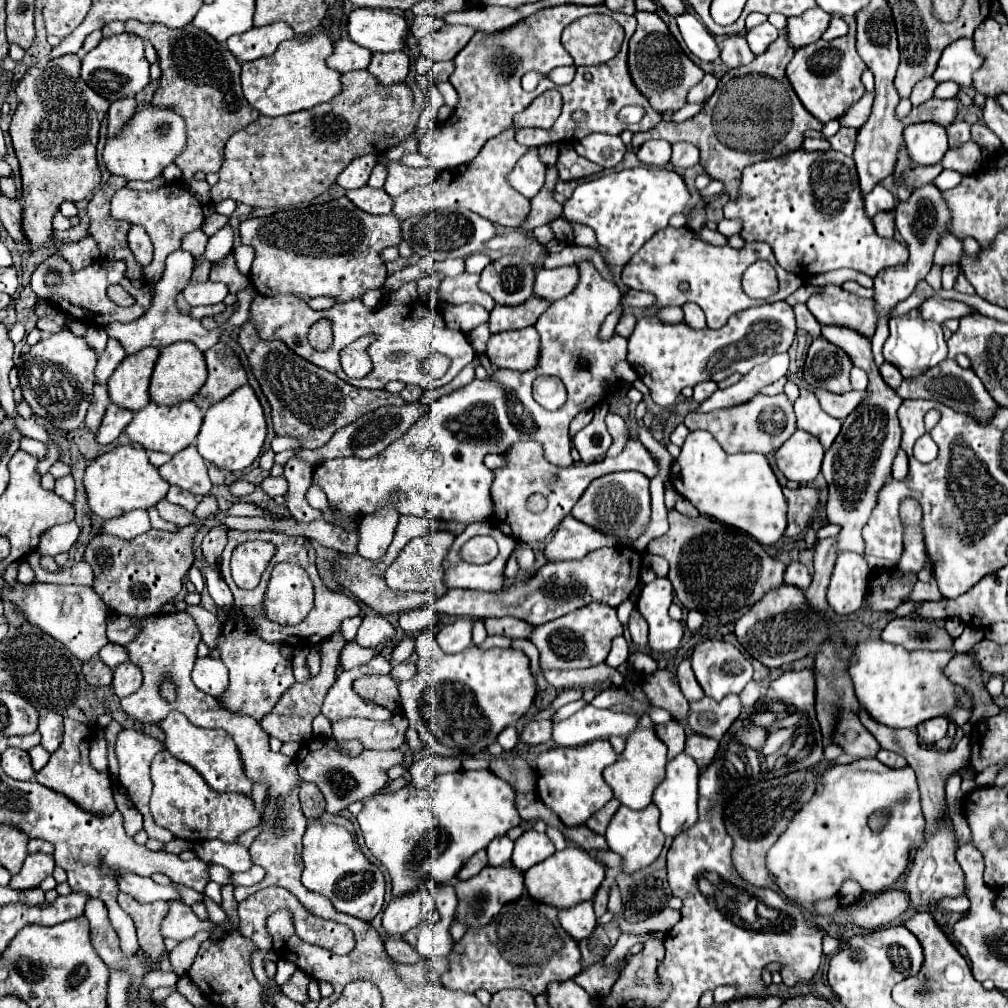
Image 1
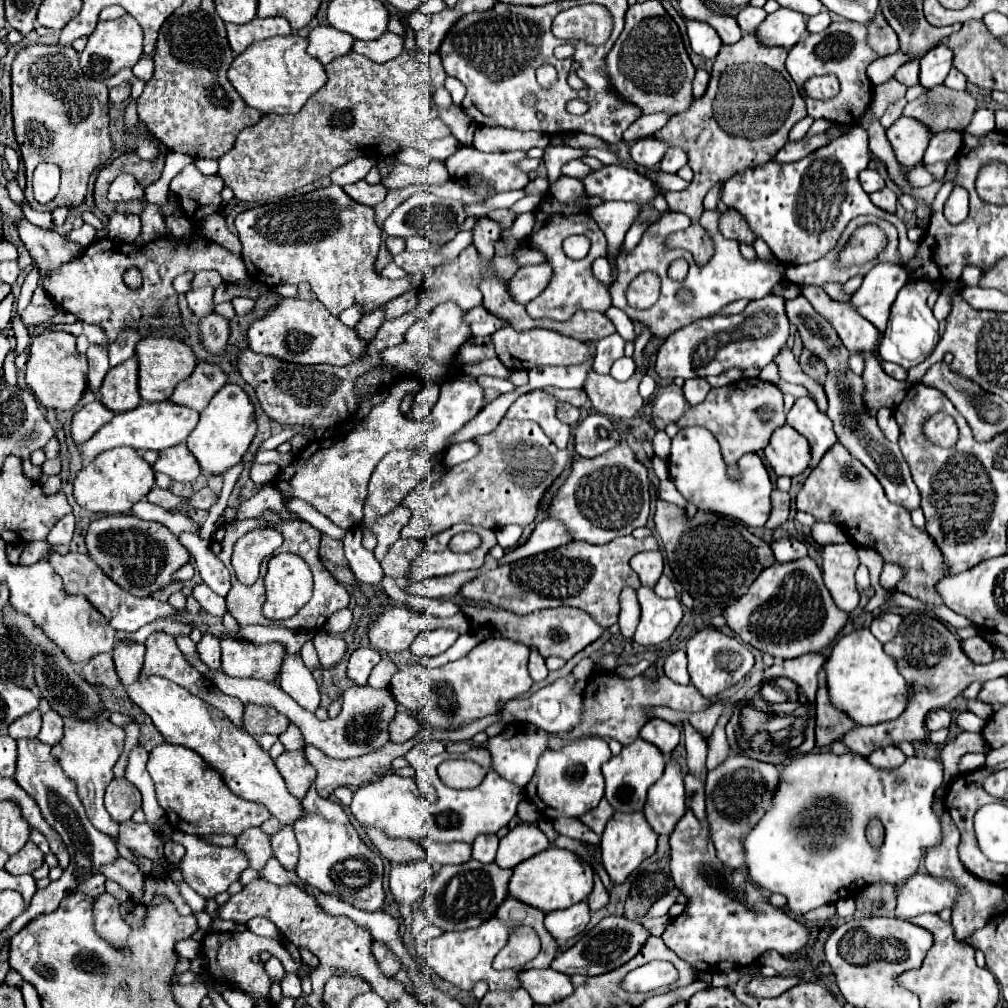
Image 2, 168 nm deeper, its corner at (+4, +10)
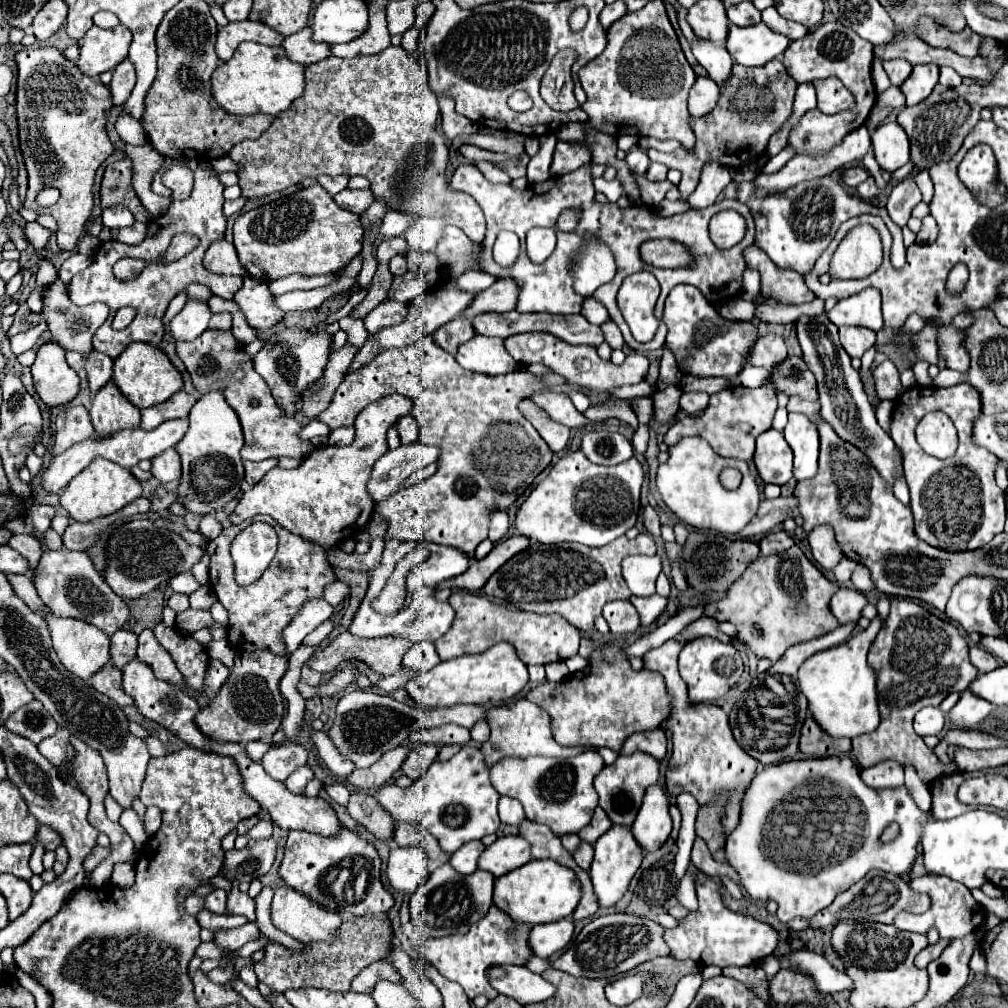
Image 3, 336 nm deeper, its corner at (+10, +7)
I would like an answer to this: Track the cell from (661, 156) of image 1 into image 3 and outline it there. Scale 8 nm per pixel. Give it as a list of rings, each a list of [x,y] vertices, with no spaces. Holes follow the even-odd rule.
[[[634,147],[628,151],[626,155],[626,163],[630,167],[630,171],[634,171],[634,175],[644,175],[648,171],[648,165],[650,165],[650,159],[646,155],[644,149],[640,147]]]

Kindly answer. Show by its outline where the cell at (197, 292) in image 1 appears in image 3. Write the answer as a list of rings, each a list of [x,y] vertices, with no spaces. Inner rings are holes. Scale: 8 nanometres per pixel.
[[[188,301],[184,309],[170,321],[170,333],[176,341],[194,341],[202,335],[210,321],[210,309],[206,303]]]

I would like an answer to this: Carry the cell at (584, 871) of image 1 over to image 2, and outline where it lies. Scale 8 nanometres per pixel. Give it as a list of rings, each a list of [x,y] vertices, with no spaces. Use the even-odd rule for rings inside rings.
[[[550,846],[514,868],[514,874],[510,878],[510,896],[532,904],[534,908],[540,908],[542,912],[562,910],[588,898],[588,894],[592,892],[592,878],[594,868],[588,860],[574,854],[572,850]]]

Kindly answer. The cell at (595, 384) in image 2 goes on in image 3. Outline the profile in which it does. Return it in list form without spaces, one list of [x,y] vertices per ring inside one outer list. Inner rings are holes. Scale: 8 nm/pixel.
[[[542,331],[540,333],[518,333],[514,337],[508,337],[506,349],[518,363],[522,363],[522,365],[532,365],[532,363],[546,365],[552,371],[566,377],[568,383],[578,383],[578,385],[588,387],[594,397],[604,395],[612,387],[640,383],[648,373],[648,359],[642,353],[634,351],[626,357],[626,361],[622,365],[614,365],[612,361],[600,359],[600,355],[596,353],[596,347],[592,347],[592,345],[570,345],[570,343],[558,339],[550,333],[542,333]]]

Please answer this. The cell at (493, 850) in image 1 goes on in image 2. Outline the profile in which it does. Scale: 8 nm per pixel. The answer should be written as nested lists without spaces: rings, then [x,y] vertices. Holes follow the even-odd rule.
[[[480,834],[472,842],[472,858],[478,862],[492,862],[496,858],[498,848],[498,836],[496,834]]]

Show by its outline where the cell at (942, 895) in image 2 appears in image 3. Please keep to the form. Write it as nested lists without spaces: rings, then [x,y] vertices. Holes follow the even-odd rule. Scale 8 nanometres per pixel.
[[[924,875],[924,877],[912,879],[910,885],[918,893],[928,893],[930,899],[932,899],[932,907],[926,913],[922,913],[922,915],[900,913],[898,919],[894,921],[894,927],[898,927],[900,931],[910,931],[910,933],[926,935],[930,929],[936,929],[940,933],[940,937],[956,939],[956,937],[964,937],[968,933],[974,933],[984,923],[984,919],[986,919],[986,909],[982,905],[978,905],[974,901],[970,889],[964,887],[958,881],[946,879],[942,875]]]

